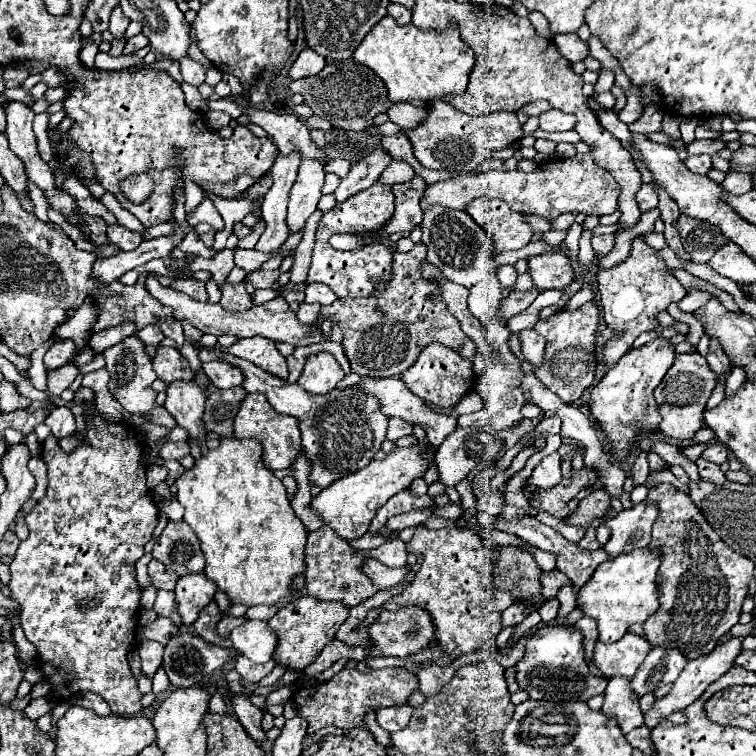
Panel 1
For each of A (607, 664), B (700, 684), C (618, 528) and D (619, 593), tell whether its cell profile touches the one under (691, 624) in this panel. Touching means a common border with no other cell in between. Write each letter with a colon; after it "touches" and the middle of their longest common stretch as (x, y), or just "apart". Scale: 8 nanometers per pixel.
A: touches (648, 641)
B: touches (702, 655)
C: touches (654, 521)
D: touches (656, 581)

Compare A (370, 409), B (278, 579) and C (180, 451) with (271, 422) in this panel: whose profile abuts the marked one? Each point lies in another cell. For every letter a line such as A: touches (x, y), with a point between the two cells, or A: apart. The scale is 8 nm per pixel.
A: touches (281, 413)
B: touches (261, 447)
C: apart

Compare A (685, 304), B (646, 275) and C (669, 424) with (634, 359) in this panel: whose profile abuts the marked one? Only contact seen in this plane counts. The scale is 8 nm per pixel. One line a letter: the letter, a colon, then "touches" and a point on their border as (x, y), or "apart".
A: apart
B: touches (619, 358)
C: touches (655, 388)

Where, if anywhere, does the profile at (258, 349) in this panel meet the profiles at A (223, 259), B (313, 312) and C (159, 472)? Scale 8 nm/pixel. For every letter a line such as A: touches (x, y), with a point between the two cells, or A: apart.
A: apart
B: apart
C: apart

